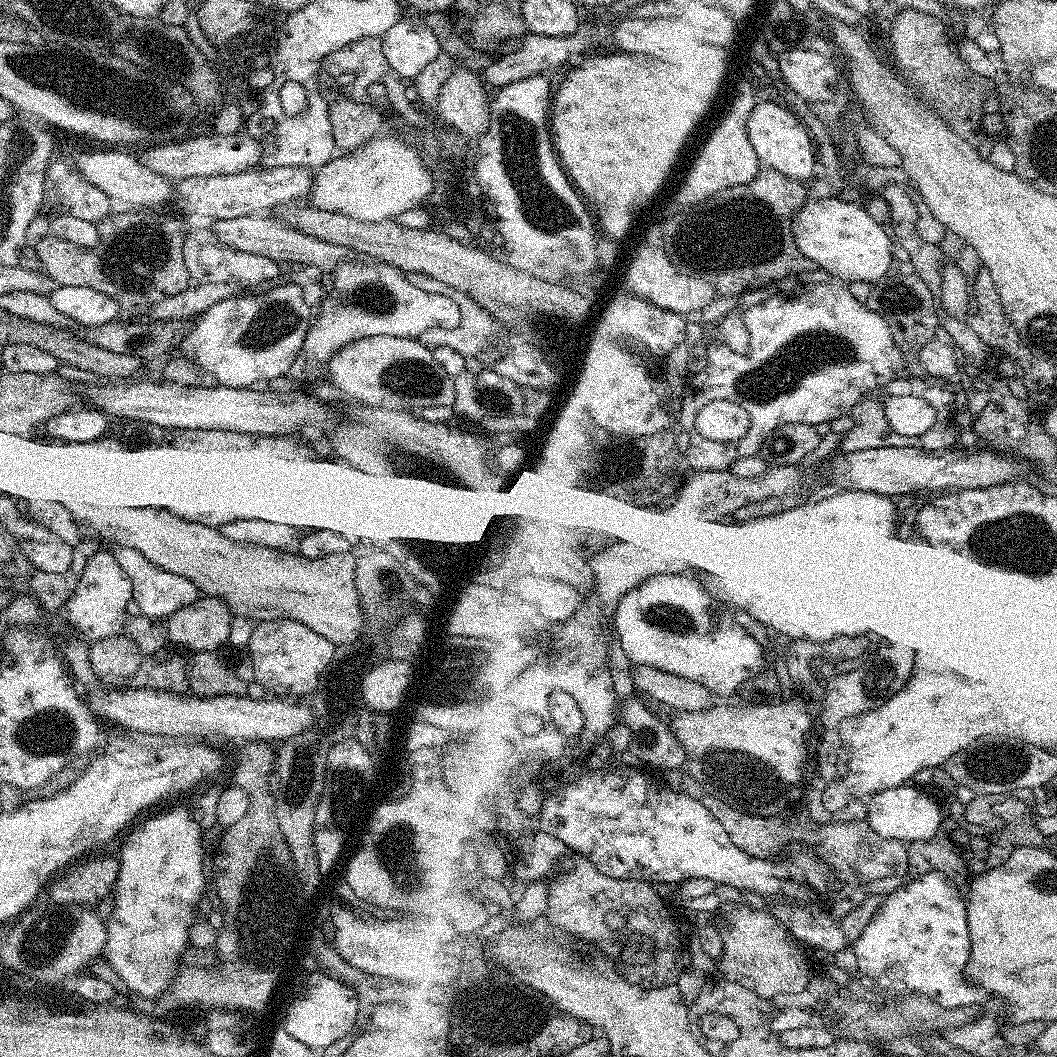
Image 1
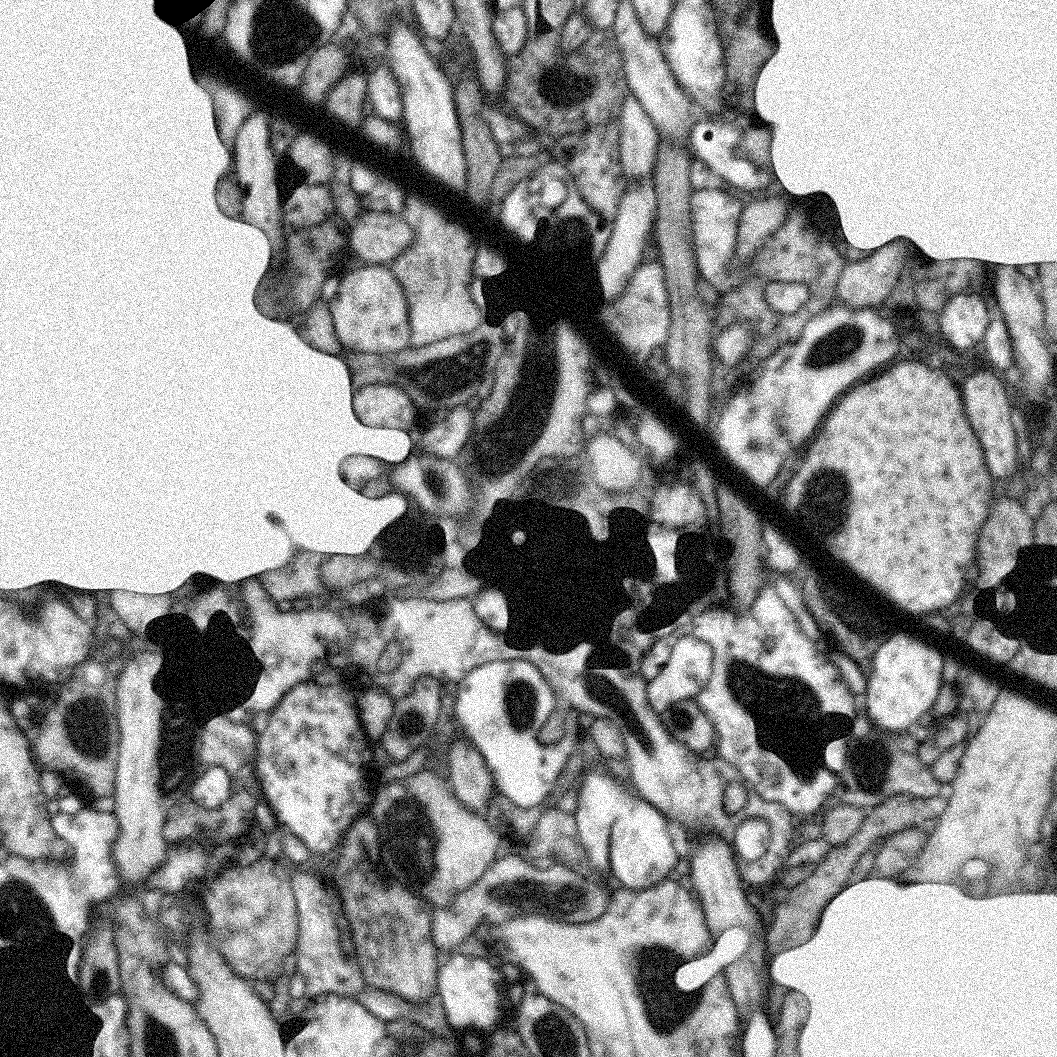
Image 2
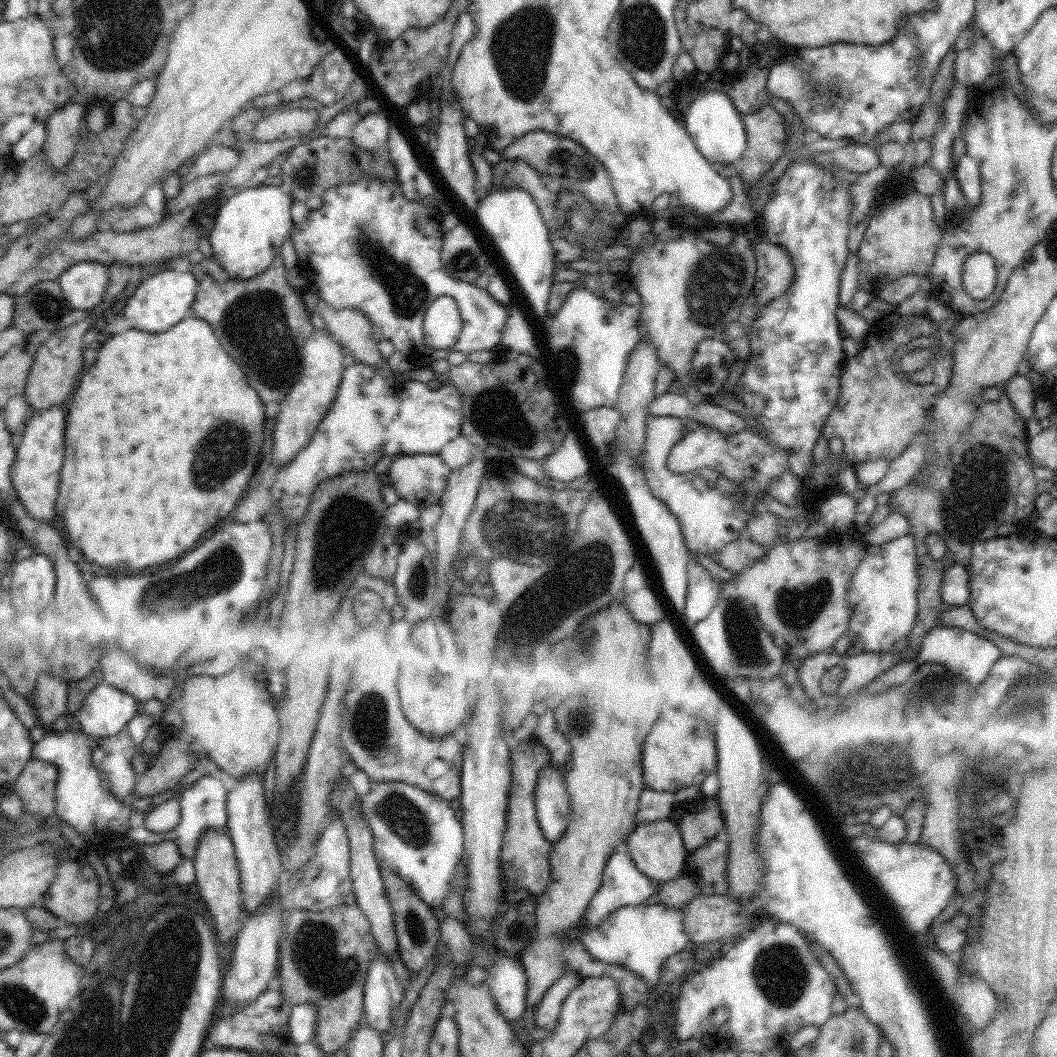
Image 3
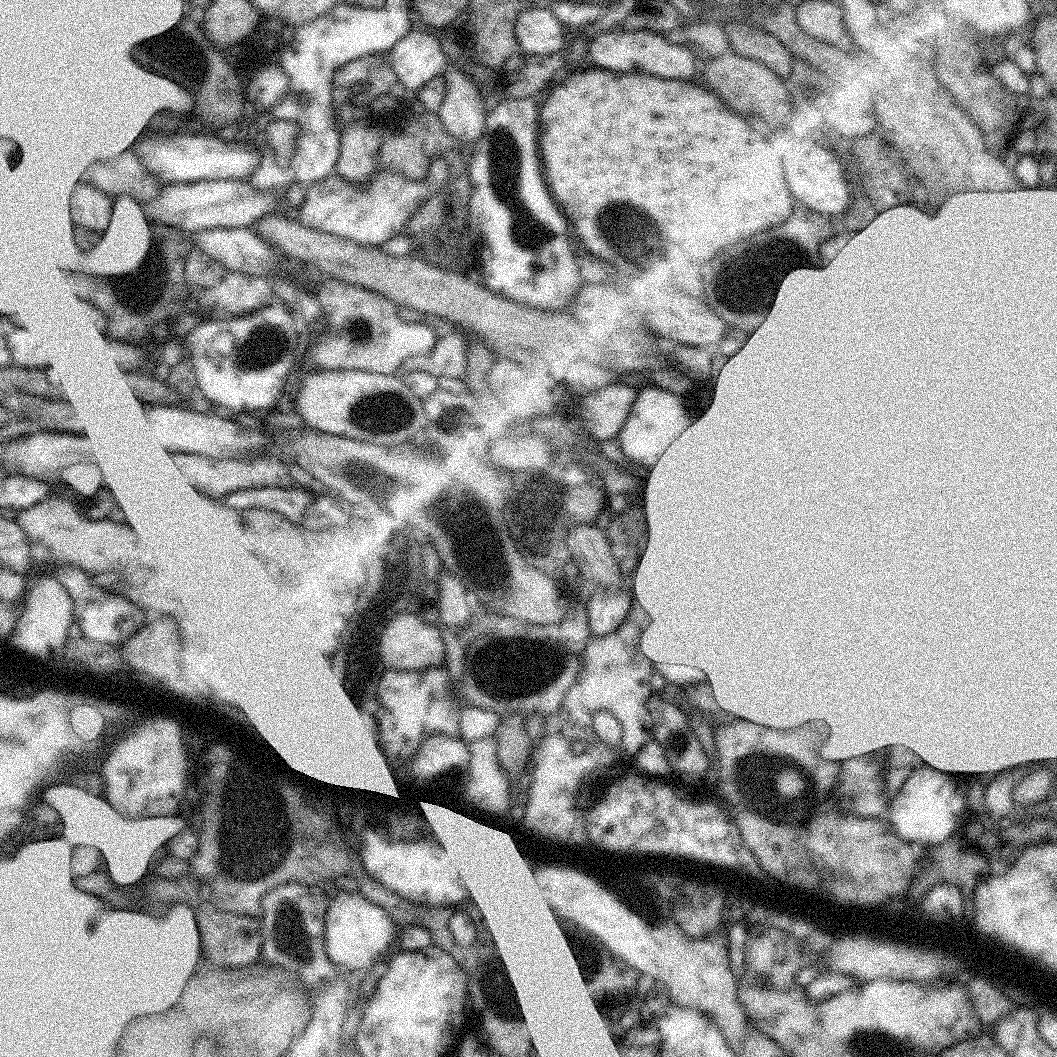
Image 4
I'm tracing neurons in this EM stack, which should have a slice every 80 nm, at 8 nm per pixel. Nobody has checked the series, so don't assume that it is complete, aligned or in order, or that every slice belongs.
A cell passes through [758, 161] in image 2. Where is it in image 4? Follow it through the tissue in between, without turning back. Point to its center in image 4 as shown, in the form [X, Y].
[284, 136]

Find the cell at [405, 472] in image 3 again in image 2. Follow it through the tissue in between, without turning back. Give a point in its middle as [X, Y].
[674, 504]

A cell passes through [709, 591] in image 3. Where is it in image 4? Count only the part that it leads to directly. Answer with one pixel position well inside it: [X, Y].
[475, 723]

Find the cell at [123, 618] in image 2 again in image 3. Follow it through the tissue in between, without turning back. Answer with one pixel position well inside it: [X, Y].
[886, 587]

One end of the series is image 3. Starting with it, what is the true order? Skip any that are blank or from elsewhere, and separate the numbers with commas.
3, 1, 4, 2

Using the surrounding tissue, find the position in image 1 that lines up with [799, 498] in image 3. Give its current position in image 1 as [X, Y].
[510, 823]

